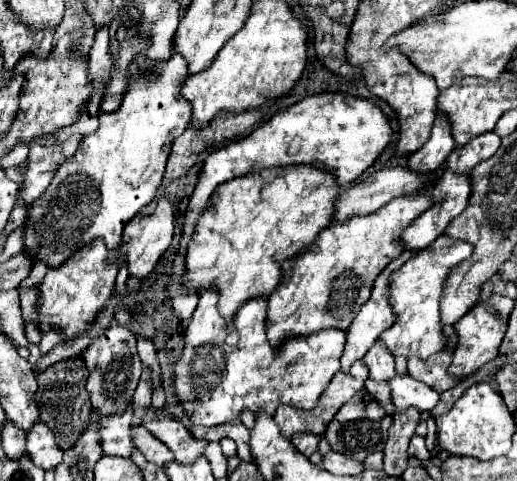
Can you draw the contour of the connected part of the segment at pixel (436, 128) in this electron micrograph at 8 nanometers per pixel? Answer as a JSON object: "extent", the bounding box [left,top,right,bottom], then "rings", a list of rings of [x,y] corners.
{"extent":[407,115,455,173],"rings":[[[437,115],[429,141],[409,157],[407,169],[413,169],[415,173],[437,173],[453,149],[455,141],[451,137],[447,119],[443,115]]]}

